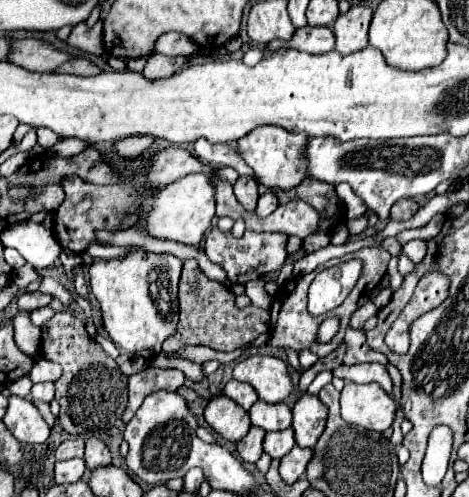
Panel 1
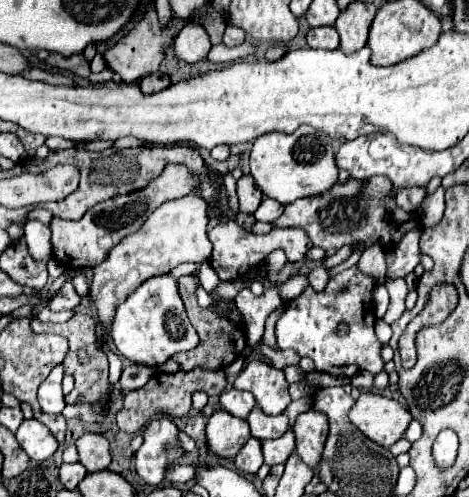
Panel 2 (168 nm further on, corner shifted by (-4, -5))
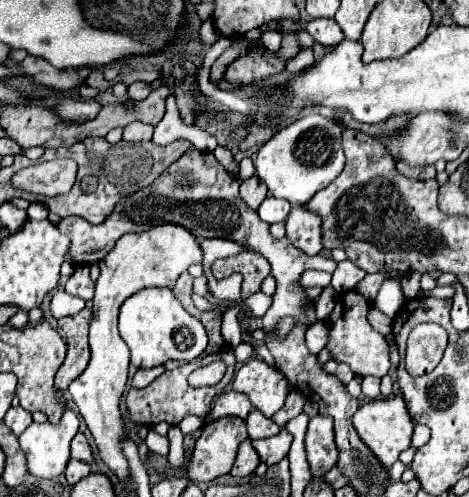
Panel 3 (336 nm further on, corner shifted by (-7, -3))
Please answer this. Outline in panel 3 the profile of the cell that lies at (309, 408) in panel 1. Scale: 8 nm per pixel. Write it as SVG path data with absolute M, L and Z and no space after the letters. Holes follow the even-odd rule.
M316 415L308 423L306 431L306 455L314 477L322 477L330 467L336 465L336 445L334 445L334 429L332 417Z

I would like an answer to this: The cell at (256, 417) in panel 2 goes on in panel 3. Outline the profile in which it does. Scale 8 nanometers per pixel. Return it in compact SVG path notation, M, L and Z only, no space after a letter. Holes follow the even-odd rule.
M258 409L250 411L250 417L246 419L246 425L248 425L250 439L268 439L268 437L274 437L276 433L280 433L280 427L272 419L264 417Z

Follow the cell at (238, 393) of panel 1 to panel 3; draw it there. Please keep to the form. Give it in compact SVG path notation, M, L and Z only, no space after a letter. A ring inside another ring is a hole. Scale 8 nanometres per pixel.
M226 389L224 393L218 395L212 413L206 417L206 423L220 419L220 417L228 417L228 415L236 415L236 417L244 419L244 417L248 417L250 409L252 409L252 405L250 405L248 397L244 397L244 393L236 393L234 389Z

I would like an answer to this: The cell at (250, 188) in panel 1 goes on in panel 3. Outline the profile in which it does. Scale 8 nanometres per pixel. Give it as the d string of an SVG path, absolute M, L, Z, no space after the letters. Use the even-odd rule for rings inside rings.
M252 175L246 181L240 181L240 197L248 203L250 209L258 209L260 203L266 199L266 195L268 195L268 189L256 175Z

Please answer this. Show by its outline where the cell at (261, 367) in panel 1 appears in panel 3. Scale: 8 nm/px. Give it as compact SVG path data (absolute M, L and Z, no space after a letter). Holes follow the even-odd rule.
M250 359L236 373L232 389L246 393L258 411L272 417L284 405L290 393L290 383L276 367L270 367L262 359Z

